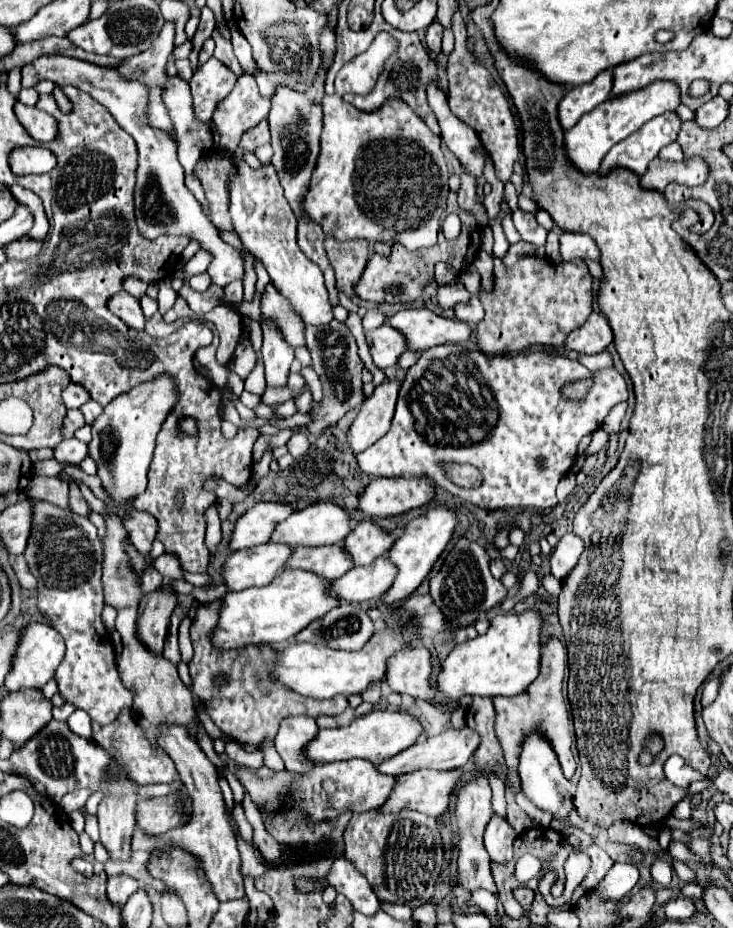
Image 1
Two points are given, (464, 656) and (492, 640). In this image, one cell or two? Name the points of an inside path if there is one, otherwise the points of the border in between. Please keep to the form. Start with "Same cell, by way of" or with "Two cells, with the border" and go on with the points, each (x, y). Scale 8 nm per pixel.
Same cell, by way of (478, 650)

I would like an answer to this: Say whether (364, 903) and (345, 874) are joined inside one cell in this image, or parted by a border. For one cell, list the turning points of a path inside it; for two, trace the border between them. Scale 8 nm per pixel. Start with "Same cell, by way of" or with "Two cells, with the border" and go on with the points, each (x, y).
Same cell, by way of (359, 902), (347, 881)

